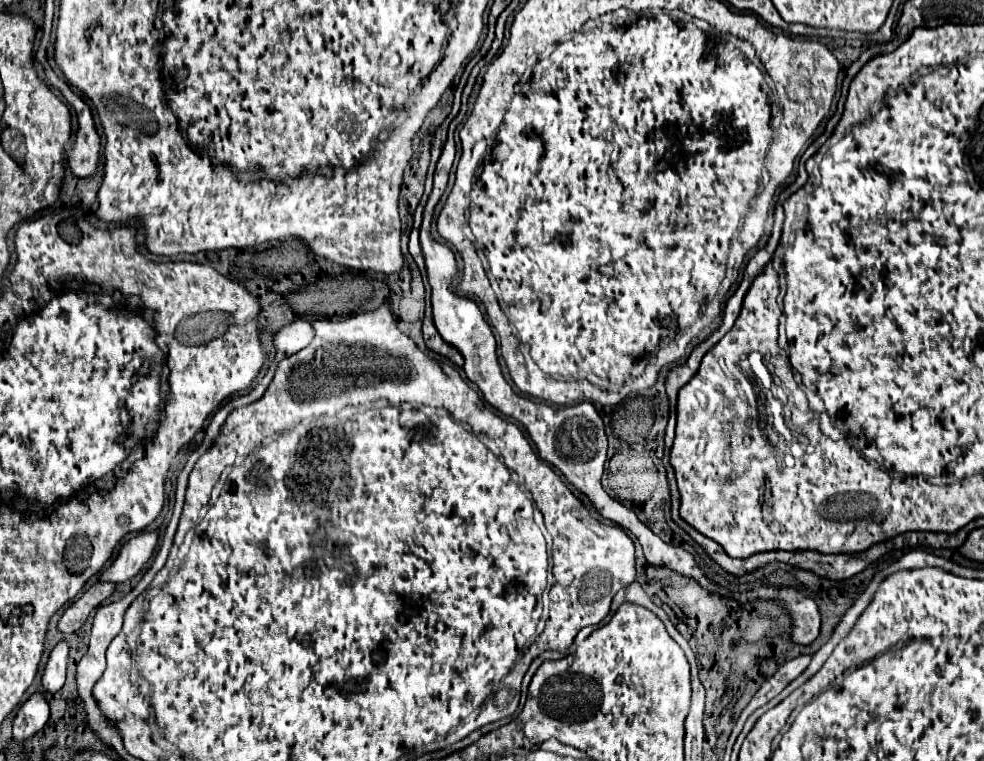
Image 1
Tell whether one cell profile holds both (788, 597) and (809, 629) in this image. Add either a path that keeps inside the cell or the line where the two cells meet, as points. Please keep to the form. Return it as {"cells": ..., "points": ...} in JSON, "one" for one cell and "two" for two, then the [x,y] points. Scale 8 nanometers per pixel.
{"cells":"one","points":[[797,614]]}

